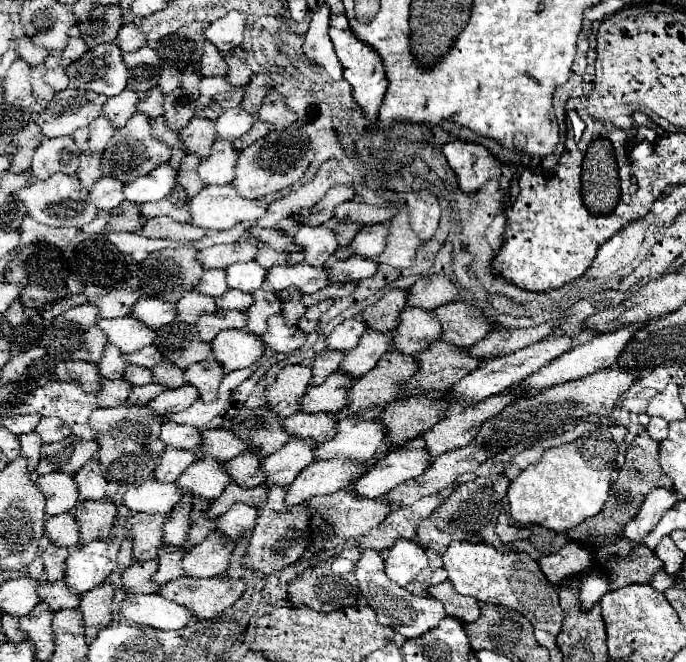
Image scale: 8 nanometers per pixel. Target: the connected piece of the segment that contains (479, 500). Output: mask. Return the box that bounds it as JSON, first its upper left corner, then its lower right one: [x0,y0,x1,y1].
[415,475,545,559]

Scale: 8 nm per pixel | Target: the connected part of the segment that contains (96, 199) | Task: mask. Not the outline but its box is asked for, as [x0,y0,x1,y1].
[91,177,125,211]

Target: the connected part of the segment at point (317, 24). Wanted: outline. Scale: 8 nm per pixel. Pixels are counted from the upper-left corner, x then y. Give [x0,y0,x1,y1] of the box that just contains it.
[303,3,343,81]

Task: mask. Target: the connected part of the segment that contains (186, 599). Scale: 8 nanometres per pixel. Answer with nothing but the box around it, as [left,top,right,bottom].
[161,577,245,619]

